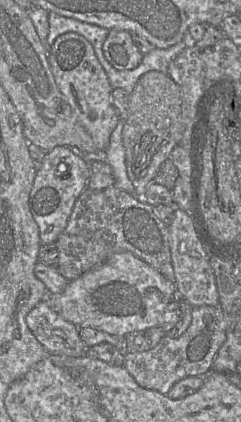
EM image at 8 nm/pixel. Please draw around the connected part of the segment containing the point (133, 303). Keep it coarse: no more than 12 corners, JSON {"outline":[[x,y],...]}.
{"outline":[[131,252],[68,282],[51,306],[125,336],[160,326],[176,283]]}

